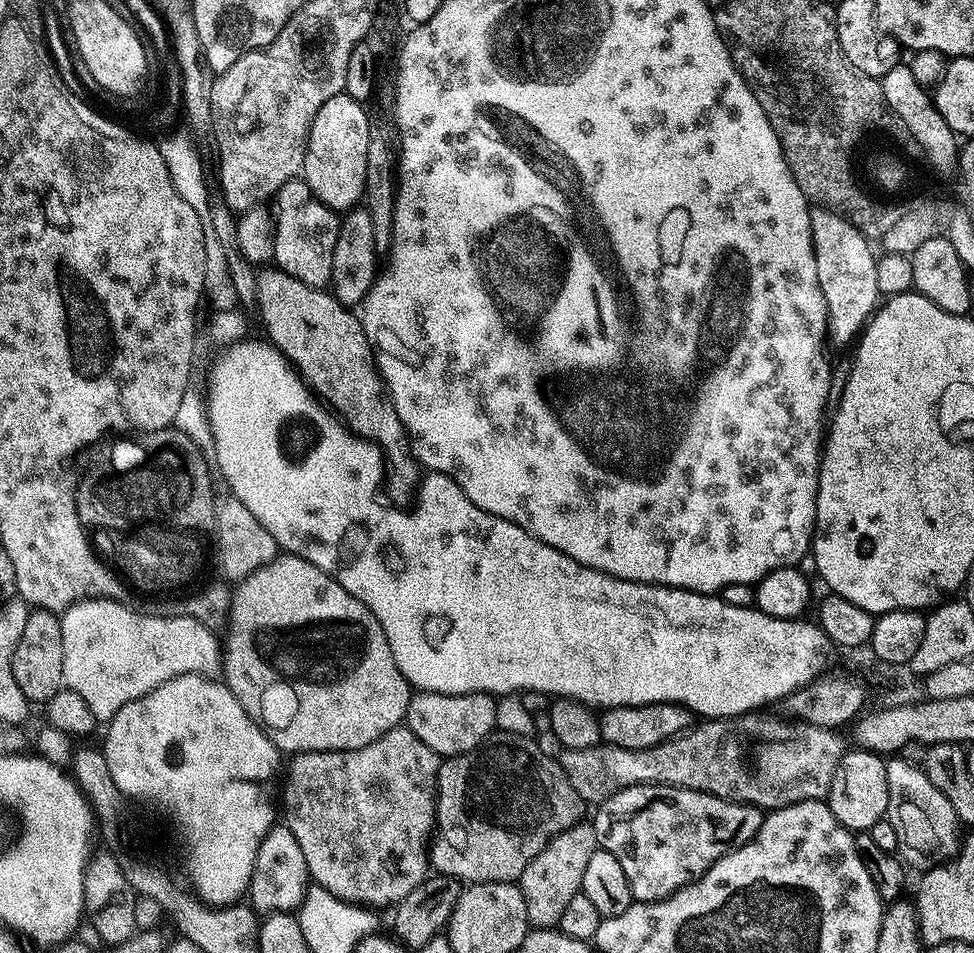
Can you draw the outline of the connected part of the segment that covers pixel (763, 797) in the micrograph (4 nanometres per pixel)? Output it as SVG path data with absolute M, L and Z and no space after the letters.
M753 710L740 716L708 718L703 722L693 723L688 731L681 732L679 736L672 736L669 740L642 750L626 750L622 746L601 742L586 750L565 748L558 759L566 778L570 778L570 786L574 786L580 797L592 806L599 806L614 794L639 784L689 788L723 800L752 804L761 810L782 808L807 800L824 800L834 782L838 762L846 751L841 733L831 728L808 724L805 720L787 719L775 716L772 710Z

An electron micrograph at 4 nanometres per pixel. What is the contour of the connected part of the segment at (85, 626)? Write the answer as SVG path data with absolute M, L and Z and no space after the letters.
M79 600L77 604L70 605L67 610L60 616L60 629L62 630L62 674L64 675L64 683L66 688L86 702L97 722L107 722L114 718L114 714L118 714L118 710L122 710L122 706L126 706L126 702L134 702L138 698L142 698L150 690L154 690L158 686L162 686L166 681L172 680L175 676L206 676L216 678L222 672L222 644L218 639L217 633L211 632L206 626L202 626L202 622L198 622L194 618L183 614L175 614L176 616L147 616L144 612L135 612L132 608L127 608L127 603L118 600Z

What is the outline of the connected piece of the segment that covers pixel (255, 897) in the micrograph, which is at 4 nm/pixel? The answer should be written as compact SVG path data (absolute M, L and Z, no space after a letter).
M277 822L262 838L262 846L258 846L258 858L254 858L254 870L250 885L251 907L257 913L270 912L295 913L299 909L304 895L310 887L310 877L306 858L302 858L302 846L298 846L298 838L290 834L287 824Z

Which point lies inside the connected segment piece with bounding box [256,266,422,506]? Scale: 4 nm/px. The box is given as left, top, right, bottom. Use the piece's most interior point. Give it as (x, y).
(323, 340)

